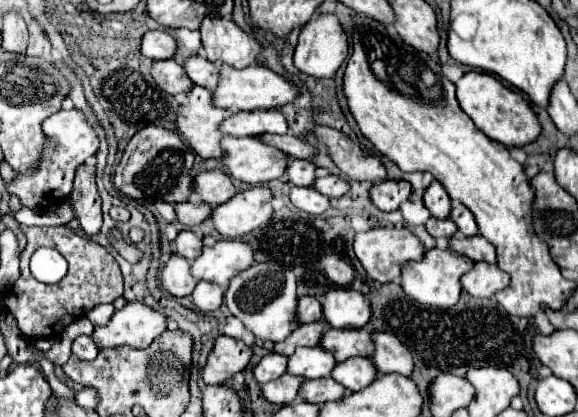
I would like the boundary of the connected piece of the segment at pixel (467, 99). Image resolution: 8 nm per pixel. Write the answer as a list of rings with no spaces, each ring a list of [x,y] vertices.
[[[469,71],[465,73],[457,83],[457,99],[461,109],[477,121],[477,127],[487,133],[491,139],[503,143],[505,147],[523,147],[537,139],[541,127],[539,121],[531,109],[531,105],[525,101],[525,97],[517,91],[511,91],[505,87],[499,79],[495,79],[489,73],[477,73]]]

